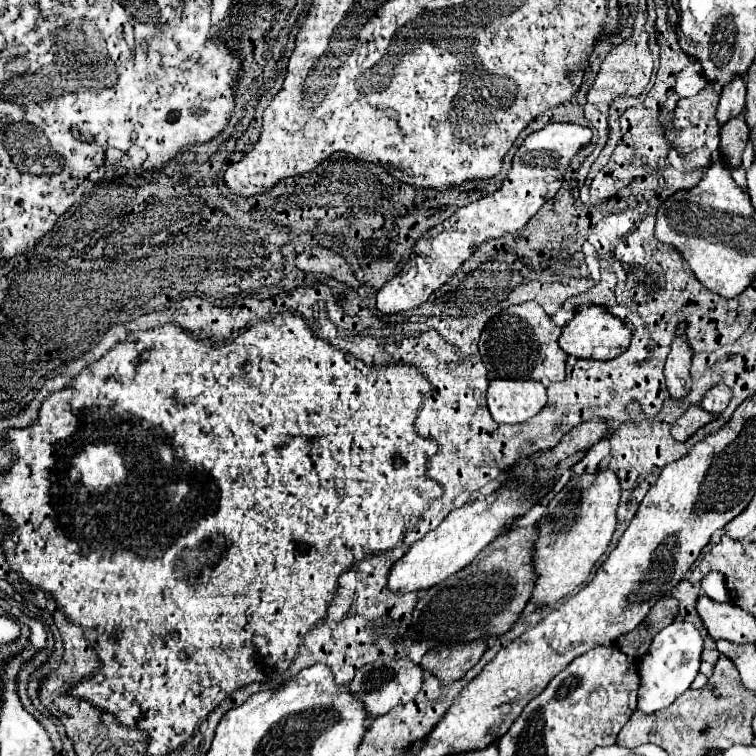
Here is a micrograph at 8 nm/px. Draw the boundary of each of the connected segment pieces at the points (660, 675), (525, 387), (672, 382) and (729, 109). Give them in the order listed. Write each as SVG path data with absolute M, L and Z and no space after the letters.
M674 620L674 624L662 628L648 648L648 652L638 660L638 710L644 714L654 714L670 706L682 692L686 692L700 670L702 634L690 624Z
M494 378L488 386L486 402L496 422L518 424L536 416L546 406L546 388L538 380Z
M680 322L676 328L676 336L672 340L670 354L666 358L666 366L664 366L666 384L672 398L682 398L690 392L690 384L692 384L688 374L690 360L692 360L692 352L686 340L686 322Z
M734 76L734 80L726 88L722 88L716 112L718 122L726 124L730 116L740 114L744 108L744 98L746 98L746 82L742 76Z

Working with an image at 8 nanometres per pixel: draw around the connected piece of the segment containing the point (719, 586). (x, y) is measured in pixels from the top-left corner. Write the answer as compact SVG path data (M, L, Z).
M708 572L702 580L704 586L704 594L716 602L724 602L728 600L728 588L724 582L724 576L720 572Z

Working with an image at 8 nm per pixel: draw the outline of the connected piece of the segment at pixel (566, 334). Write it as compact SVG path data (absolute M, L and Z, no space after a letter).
M582 306L576 310L574 318L562 328L562 336L558 338L560 348L576 358L592 358L592 360L610 360L616 358L620 352L626 350L628 342L628 328L622 320L614 318L602 306Z

